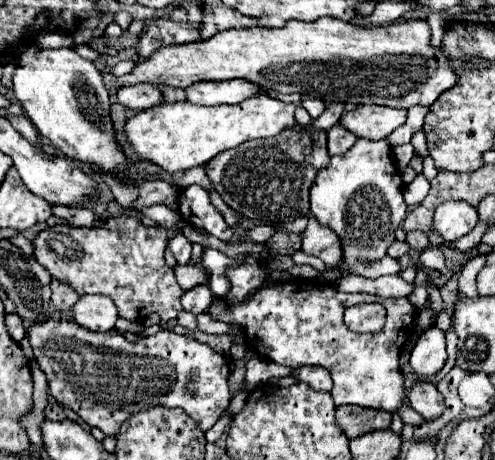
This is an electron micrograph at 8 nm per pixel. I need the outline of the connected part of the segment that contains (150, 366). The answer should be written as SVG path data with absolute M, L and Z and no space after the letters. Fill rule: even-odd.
M48 318L32 324L26 336L56 402L74 410L88 426L100 428L106 436L116 436L124 420L152 406L184 408L204 432L210 430L228 408L230 358L172 330L160 330L154 336L144 336L136 344L130 344L116 330L88 332L72 320ZM118 346L144 346L146 354L118 354Z

